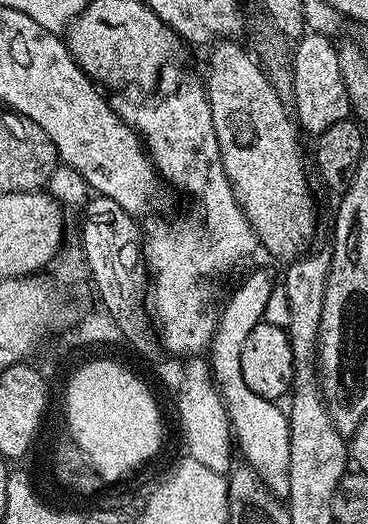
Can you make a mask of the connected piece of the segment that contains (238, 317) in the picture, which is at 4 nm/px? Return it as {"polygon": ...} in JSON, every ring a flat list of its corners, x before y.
{"polygon":[[255,270,228,296,227,303,221,306,217,314,209,347,209,363,211,376,227,410,238,453,247,457,244,458,246,465,252,466,264,484,283,500,289,492,291,419,284,407,283,410,279,407,278,401,257,396,257,392,253,392,253,388,245,384,245,375,241,373,241,351,245,349,245,340,249,340,249,332,253,332,253,328,264,321,266,304,276,286,276,275,274,278,267,270]]}

